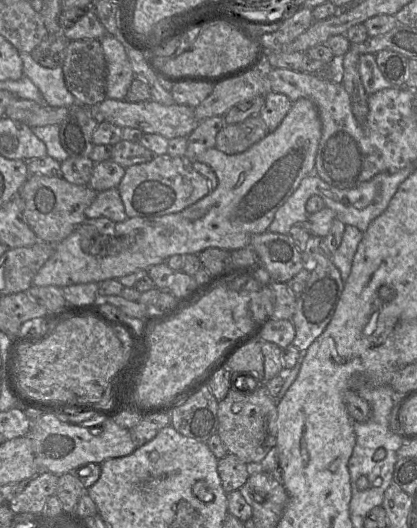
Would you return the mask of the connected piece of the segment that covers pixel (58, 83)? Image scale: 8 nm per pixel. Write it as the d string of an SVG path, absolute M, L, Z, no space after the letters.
M19 52L19 55L23 74L39 89L46 104L68 108L78 104L66 87L62 66L47 68L37 63L29 53Z

